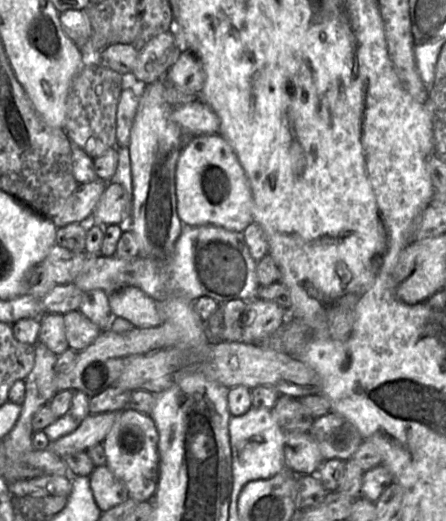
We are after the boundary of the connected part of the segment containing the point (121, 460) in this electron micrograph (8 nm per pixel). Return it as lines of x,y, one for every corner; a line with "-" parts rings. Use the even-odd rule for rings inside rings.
129,407
120,412
110,432
102,442
107,466
128,489
137,502
151,501
159,478
159,434
150,415

